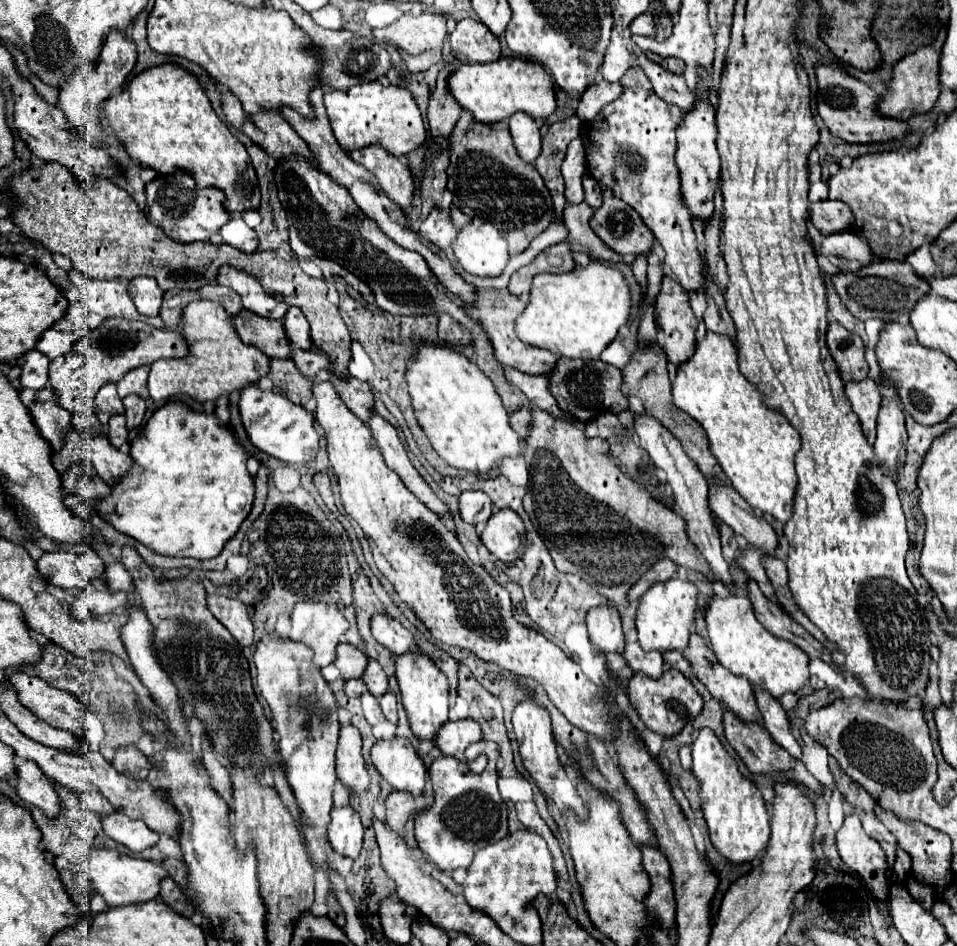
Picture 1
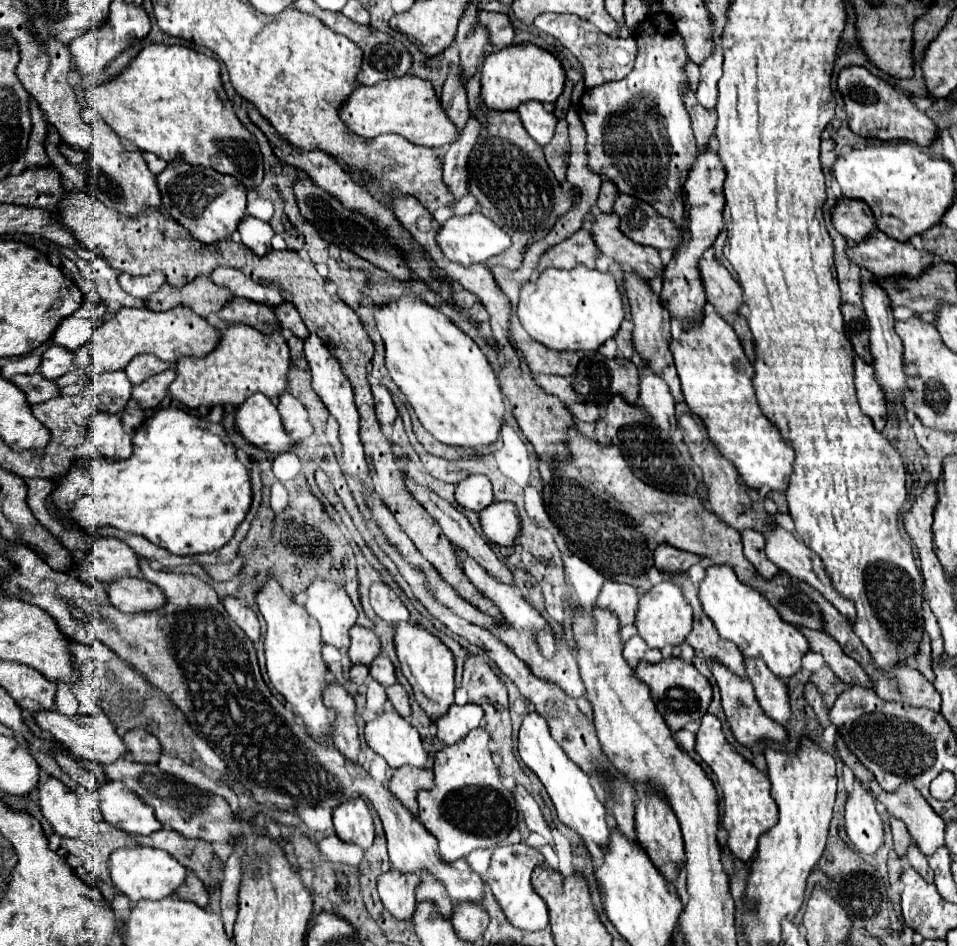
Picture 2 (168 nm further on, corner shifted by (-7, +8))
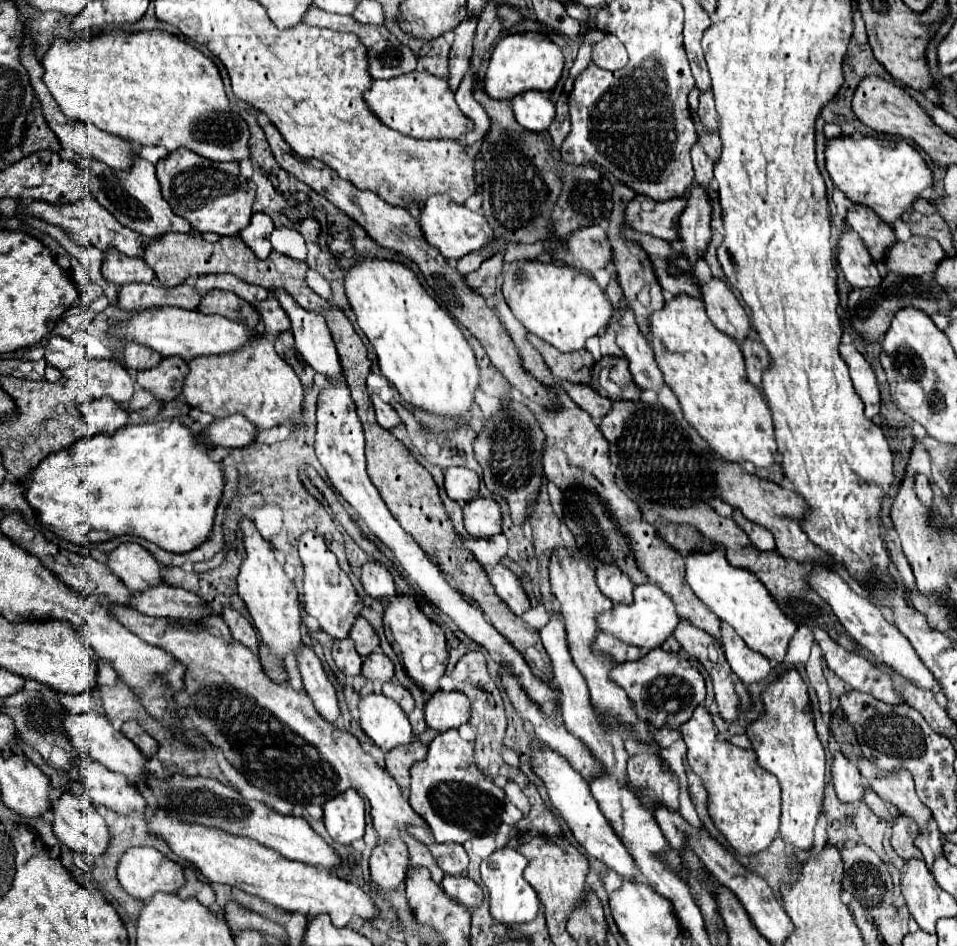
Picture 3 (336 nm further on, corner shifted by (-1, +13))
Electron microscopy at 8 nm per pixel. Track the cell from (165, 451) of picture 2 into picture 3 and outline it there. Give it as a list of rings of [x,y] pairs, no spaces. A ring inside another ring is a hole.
[[[242,415],[216,419],[204,427],[198,437],[194,437],[194,433],[190,433],[190,429],[178,419],[126,425],[112,435],[92,435],[72,443],[64,451],[48,455],[38,467],[32,469],[24,497],[34,509],[40,525],[70,543],[104,543],[120,535],[136,535],[160,545],[170,553],[186,553],[208,539],[210,525],[224,489],[220,463],[208,457],[206,447],[242,449],[248,447],[254,437],[256,431],[250,427],[250,423],[246,423],[246,419],[242,419]]]

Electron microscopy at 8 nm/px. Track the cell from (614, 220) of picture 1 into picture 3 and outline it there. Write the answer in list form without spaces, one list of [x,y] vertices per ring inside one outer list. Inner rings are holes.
[[[638,195],[626,207],[626,221],[632,229],[650,233],[670,243],[680,241],[680,215],[686,209],[686,199],[676,197],[668,201],[654,201]]]

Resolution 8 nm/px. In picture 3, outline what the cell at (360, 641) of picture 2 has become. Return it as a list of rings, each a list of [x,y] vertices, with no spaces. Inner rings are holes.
[[[358,617],[356,623],[352,625],[352,629],[350,629],[350,639],[356,643],[356,651],[358,651],[362,657],[370,655],[370,653],[378,647],[378,643],[380,643],[376,631],[372,629],[372,625],[370,625],[364,617]]]

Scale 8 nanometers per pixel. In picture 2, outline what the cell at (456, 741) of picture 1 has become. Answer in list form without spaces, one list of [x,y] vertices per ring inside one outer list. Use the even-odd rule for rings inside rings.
[[[454,704],[450,708],[450,712],[444,714],[444,718],[436,720],[436,728],[438,728],[436,736],[442,744],[448,744],[448,746],[456,744],[456,742],[464,740],[470,730],[482,726],[482,718],[484,718],[484,710],[480,706]]]

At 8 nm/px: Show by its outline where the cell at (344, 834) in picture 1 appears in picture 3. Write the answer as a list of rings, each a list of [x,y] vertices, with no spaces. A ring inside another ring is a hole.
[[[344,791],[324,805],[324,825],[328,835],[342,845],[364,837],[366,803],[356,791]]]

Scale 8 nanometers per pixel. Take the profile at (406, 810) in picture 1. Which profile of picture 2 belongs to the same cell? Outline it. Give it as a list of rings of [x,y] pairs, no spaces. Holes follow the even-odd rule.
[[[400,768],[390,778],[388,790],[402,802],[404,808],[408,808],[412,814],[418,810],[418,790],[430,790],[434,788],[434,774],[426,768]]]

